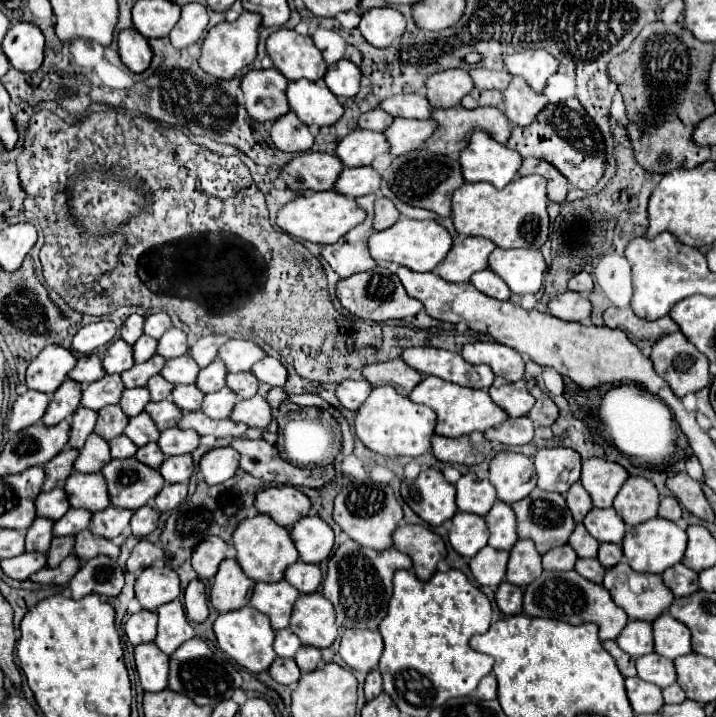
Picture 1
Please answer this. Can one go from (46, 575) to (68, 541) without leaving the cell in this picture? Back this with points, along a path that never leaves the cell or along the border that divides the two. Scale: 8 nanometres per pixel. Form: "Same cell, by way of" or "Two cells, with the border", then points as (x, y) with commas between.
Two cells, with the border (47, 567), (57, 568), (68, 556), (70, 556), (70, 554), (73, 553)

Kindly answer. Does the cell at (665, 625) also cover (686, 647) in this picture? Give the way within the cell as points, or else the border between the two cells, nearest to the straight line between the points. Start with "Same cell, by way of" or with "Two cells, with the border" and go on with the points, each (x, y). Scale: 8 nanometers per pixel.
Same cell, by way of (676, 630), (685, 646)

